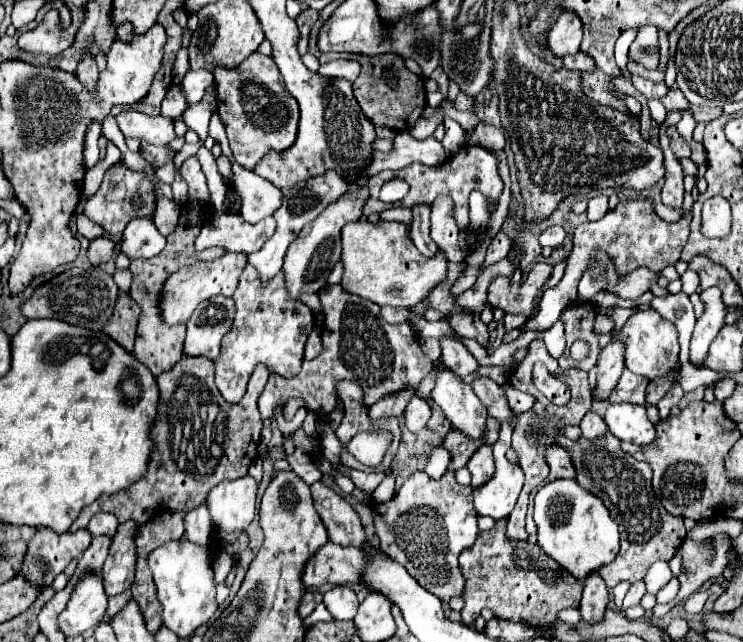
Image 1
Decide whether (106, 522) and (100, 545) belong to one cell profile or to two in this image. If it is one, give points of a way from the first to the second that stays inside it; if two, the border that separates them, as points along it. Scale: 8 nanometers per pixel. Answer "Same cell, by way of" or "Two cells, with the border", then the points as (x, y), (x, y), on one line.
Two cells, with the border (92, 538), (101, 535), (108, 535), (110, 538), (113, 538)

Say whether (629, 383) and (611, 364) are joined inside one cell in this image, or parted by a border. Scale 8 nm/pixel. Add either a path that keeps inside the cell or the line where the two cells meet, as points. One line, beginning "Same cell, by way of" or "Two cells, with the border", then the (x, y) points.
Two cells, with the border (609, 400), (613, 389), (626, 368)

